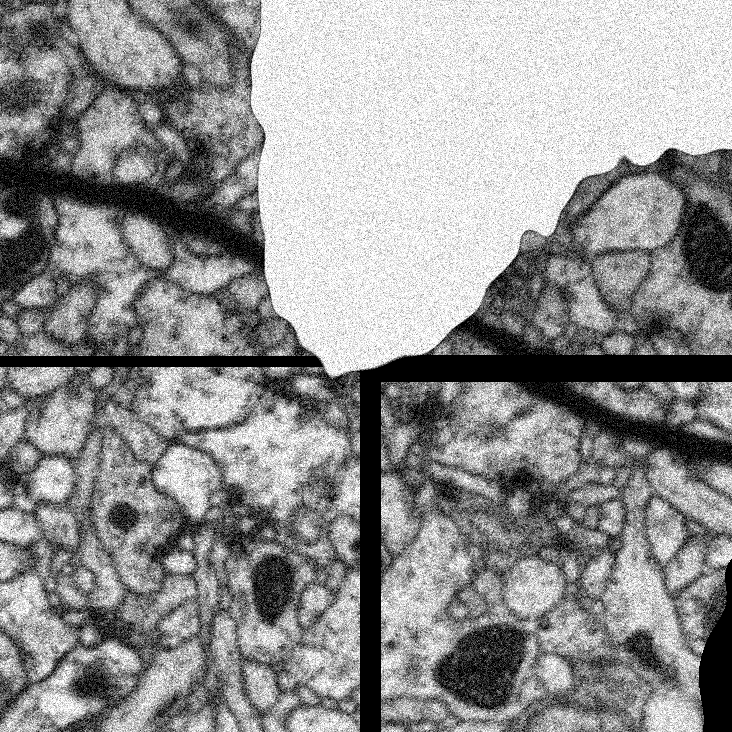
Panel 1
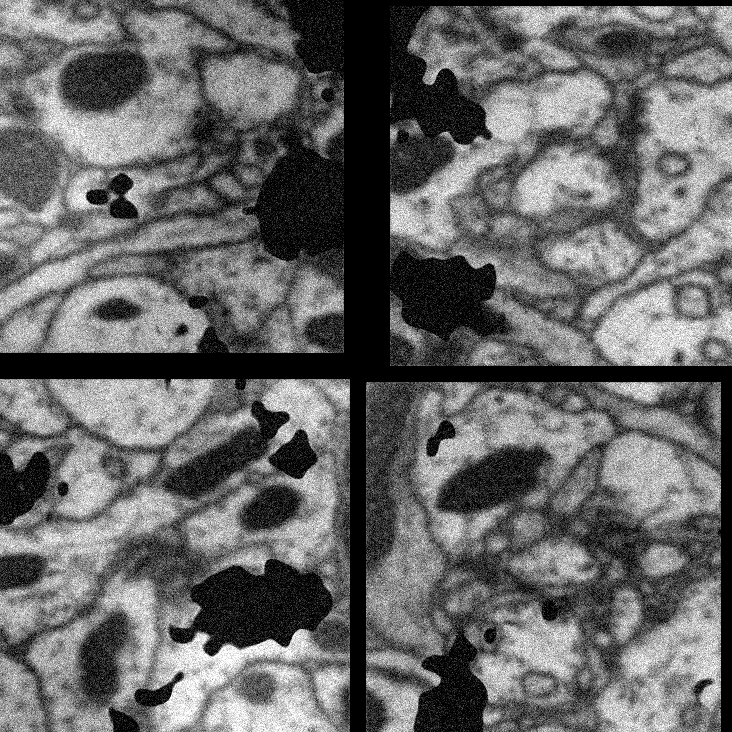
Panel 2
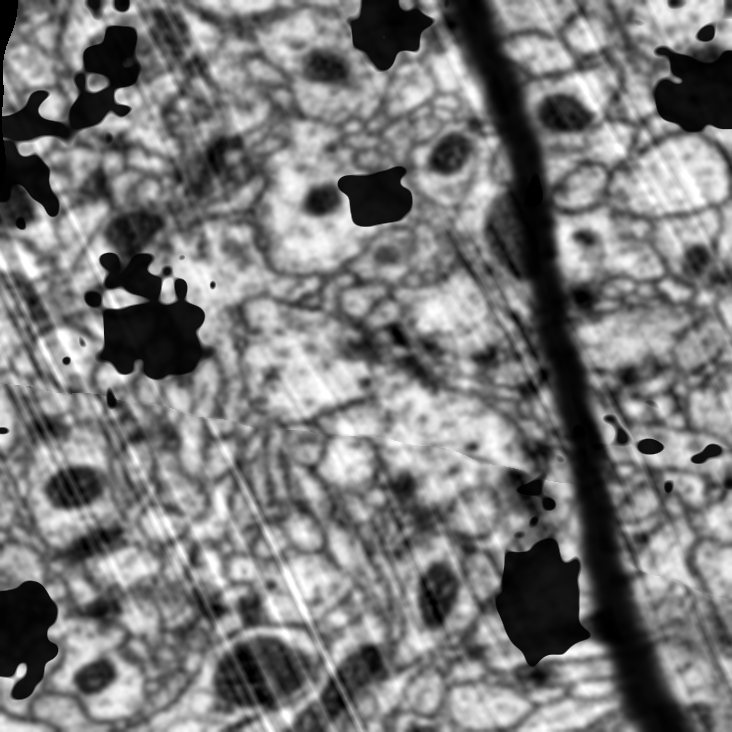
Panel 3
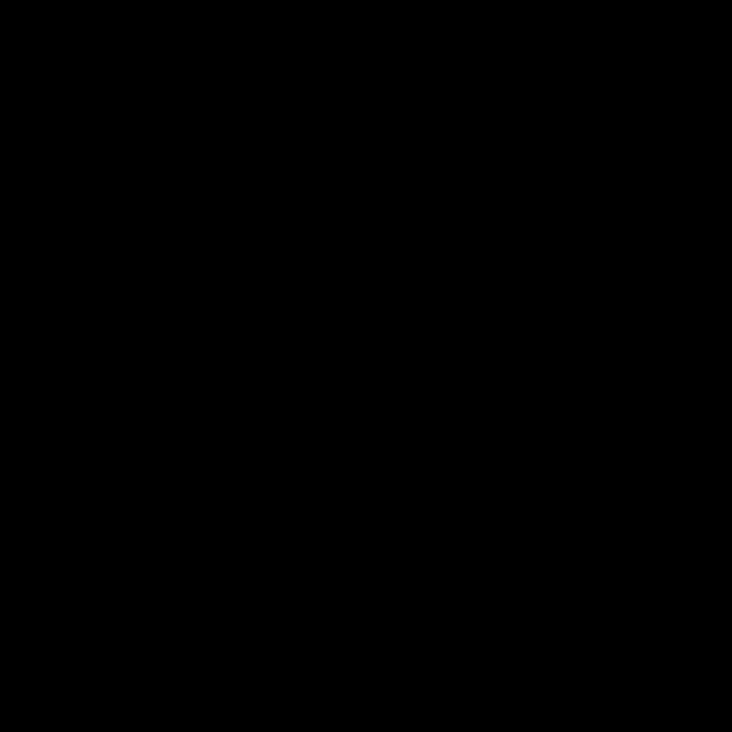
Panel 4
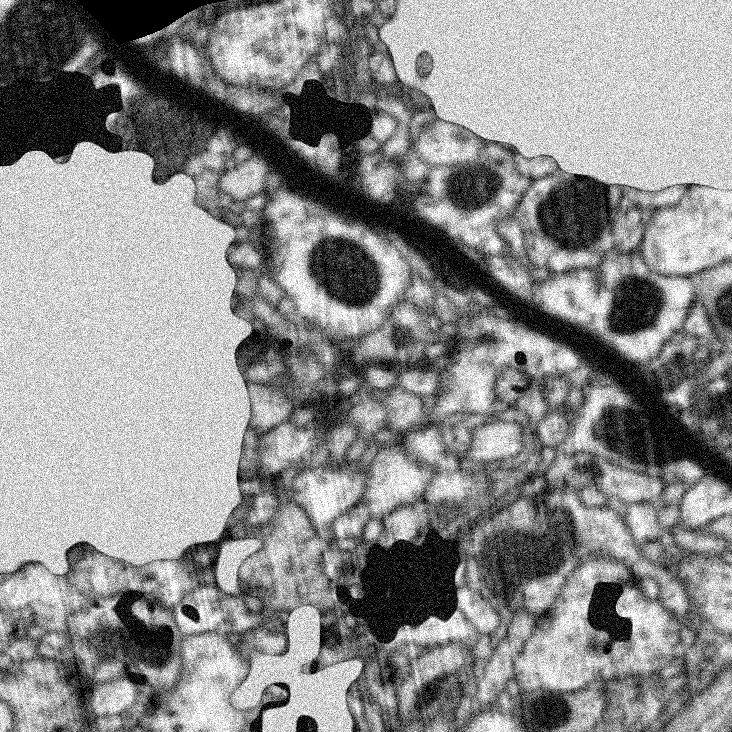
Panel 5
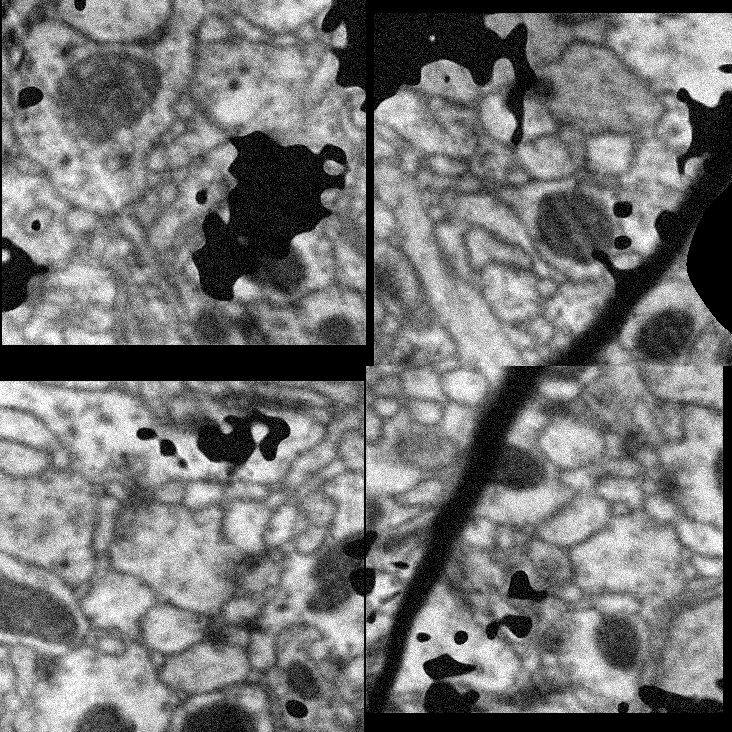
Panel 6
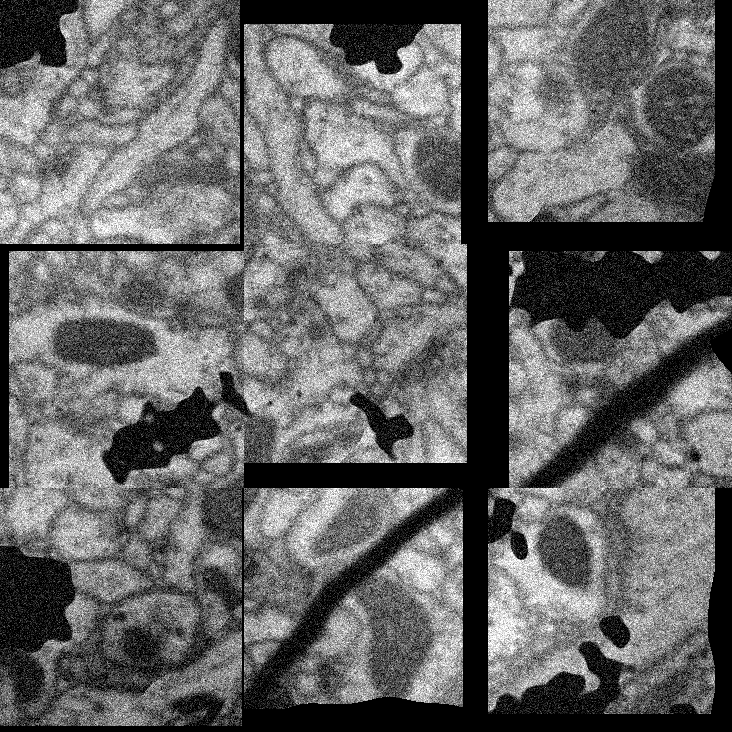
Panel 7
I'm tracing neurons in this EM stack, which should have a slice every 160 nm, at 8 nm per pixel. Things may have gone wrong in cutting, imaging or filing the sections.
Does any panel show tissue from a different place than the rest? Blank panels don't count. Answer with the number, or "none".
2

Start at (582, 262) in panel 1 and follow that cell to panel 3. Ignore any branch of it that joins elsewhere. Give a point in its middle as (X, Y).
(567, 254)

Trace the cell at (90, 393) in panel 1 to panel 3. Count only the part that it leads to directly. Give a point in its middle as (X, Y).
(179, 401)

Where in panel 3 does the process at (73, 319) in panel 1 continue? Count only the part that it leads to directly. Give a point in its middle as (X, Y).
(193, 439)

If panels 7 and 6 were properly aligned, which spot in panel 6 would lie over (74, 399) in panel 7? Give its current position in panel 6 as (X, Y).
(146, 475)

